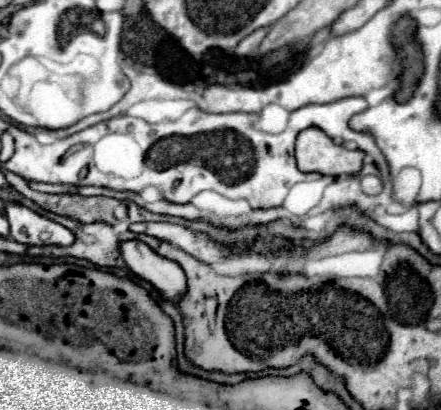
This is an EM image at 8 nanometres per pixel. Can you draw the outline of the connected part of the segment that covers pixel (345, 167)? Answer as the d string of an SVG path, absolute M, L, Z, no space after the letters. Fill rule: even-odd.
M307 128L295 142L297 168L325 176L357 176L363 168L365 152L347 150L335 144L323 130Z

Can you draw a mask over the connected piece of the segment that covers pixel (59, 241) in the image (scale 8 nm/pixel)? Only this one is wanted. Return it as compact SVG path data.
M7 204L5 214L11 226L11 238L27 246L71 246L75 236L65 226L31 212L19 204Z

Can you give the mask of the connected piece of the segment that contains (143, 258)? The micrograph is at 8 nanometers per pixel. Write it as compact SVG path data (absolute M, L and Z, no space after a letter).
M127 240L121 244L121 254L127 266L145 282L153 284L153 288L163 296L175 302L187 290L187 276L179 264L161 258L159 254L151 252L147 244L139 240Z

